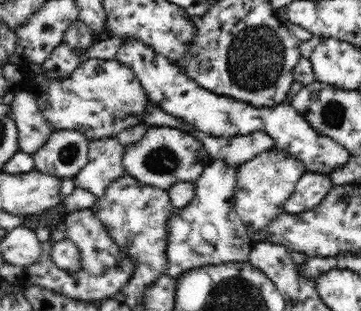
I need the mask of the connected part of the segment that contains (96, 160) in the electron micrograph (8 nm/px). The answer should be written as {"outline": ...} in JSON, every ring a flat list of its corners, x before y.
{"outline":[[141,123,123,129,115,137,90,141,88,163,73,178,75,187,91,192,97,199,101,198,111,183,127,175,122,163,125,147,137,143,145,135,147,128,147,124]]}

